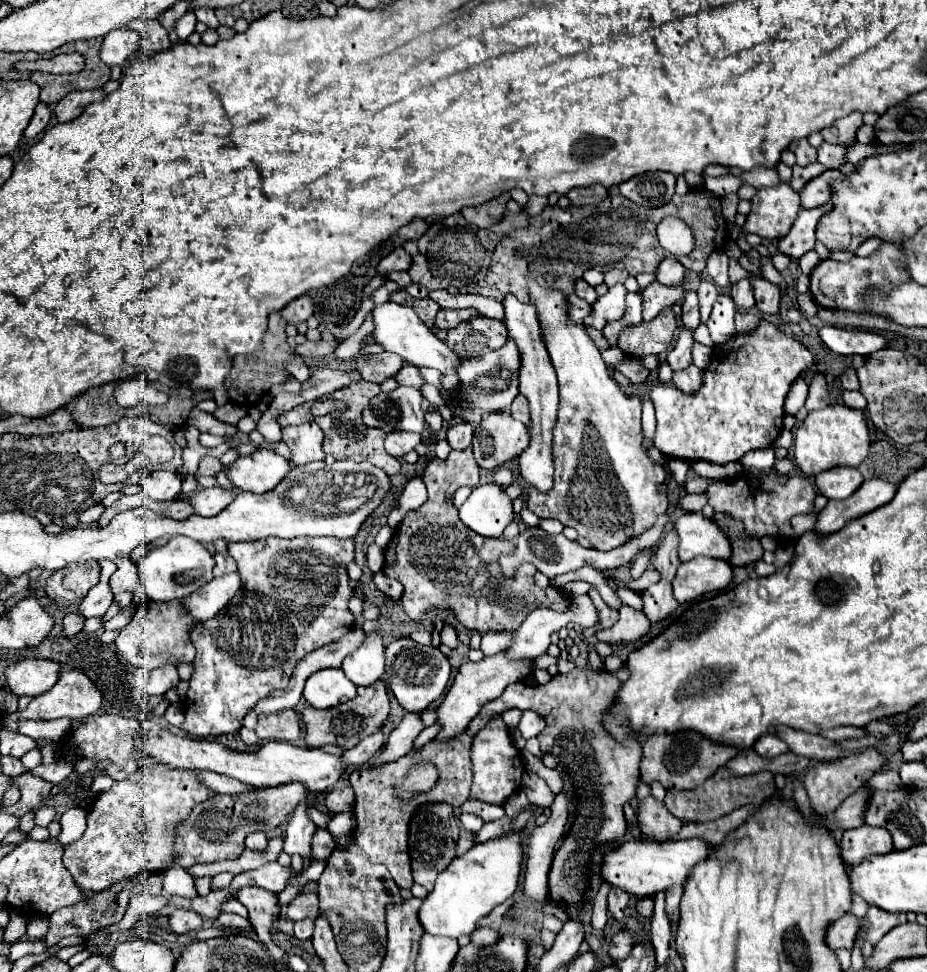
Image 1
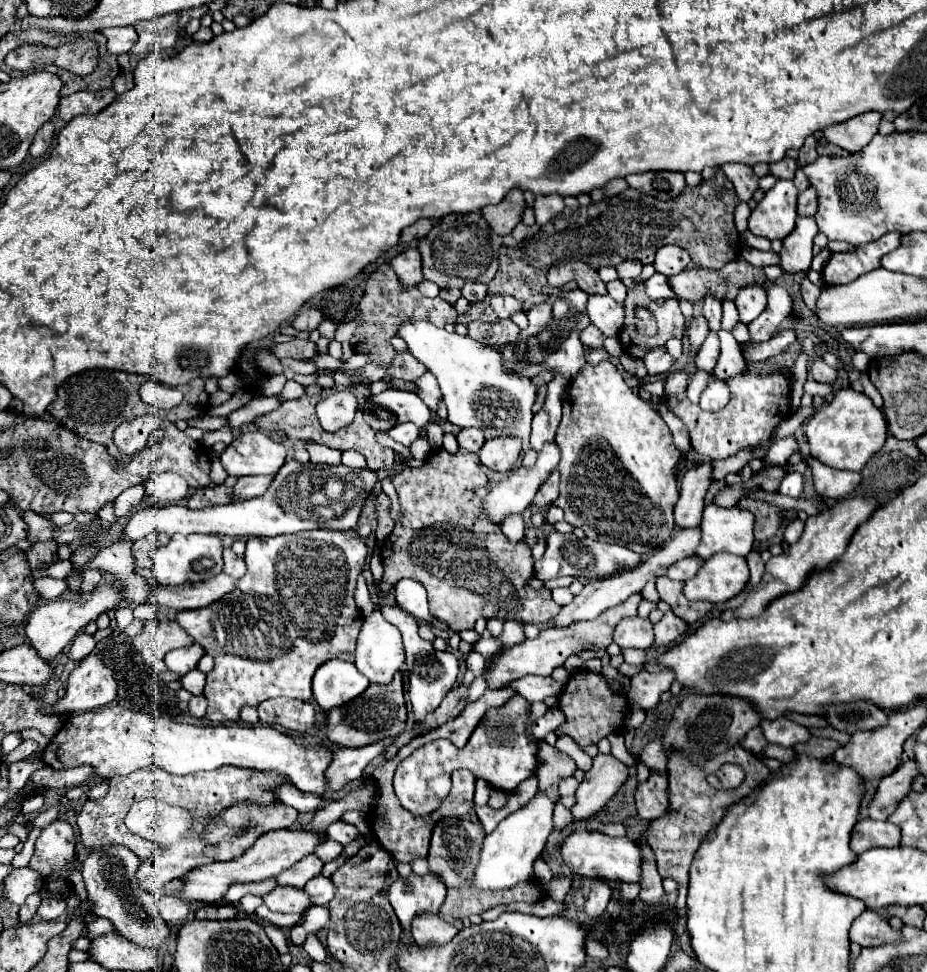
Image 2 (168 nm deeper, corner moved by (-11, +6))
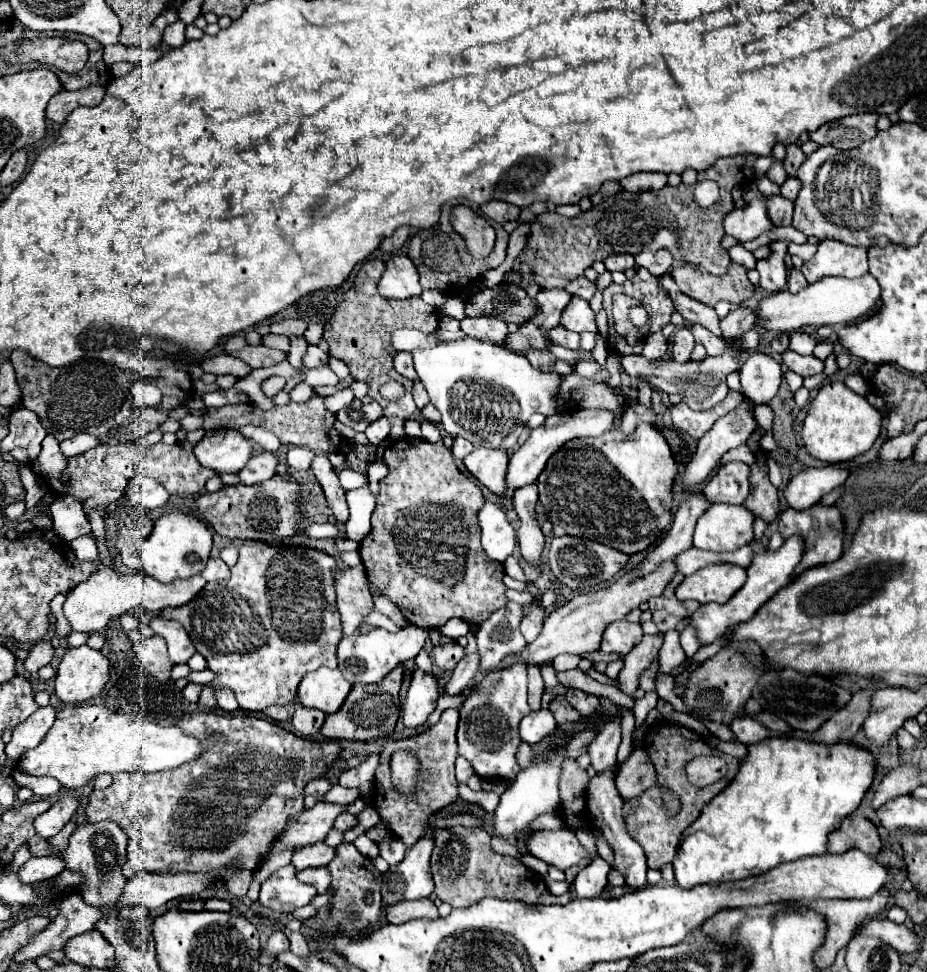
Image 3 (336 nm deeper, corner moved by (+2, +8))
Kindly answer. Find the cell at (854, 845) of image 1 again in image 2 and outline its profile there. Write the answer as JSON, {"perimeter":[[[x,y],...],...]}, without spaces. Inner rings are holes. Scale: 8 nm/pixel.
{"perimeter":[[[859,820],[851,832],[851,850],[855,854],[861,854],[869,848],[883,846],[883,848],[895,848],[901,840],[899,826],[891,822],[877,822],[877,820]]]}

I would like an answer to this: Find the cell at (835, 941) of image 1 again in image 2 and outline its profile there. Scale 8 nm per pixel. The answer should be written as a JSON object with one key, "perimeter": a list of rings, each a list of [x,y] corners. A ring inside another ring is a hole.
{"perimeter":[[[865,910],[851,926],[849,932],[851,942],[857,942],[865,948],[875,948],[875,946],[887,946],[893,942],[901,942],[901,932],[893,930],[887,922],[887,918],[879,916],[873,910]]]}

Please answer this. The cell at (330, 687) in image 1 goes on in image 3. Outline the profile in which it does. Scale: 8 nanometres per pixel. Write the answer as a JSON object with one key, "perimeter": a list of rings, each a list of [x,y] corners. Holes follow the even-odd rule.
{"perimeter":[[[322,666],[316,672],[304,676],[298,688],[298,700],[302,706],[332,714],[342,706],[350,688],[352,684],[338,670]]]}

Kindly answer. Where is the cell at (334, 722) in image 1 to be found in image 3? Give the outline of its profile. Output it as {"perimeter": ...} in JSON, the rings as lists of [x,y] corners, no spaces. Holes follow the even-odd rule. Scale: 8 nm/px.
{"perimeter":[[[400,666],[394,668],[388,676],[384,676],[384,680],[378,684],[354,684],[342,708],[326,716],[320,734],[328,740],[364,740],[364,742],[390,734],[396,726],[400,712],[400,700],[398,700],[400,684],[402,684]]]}

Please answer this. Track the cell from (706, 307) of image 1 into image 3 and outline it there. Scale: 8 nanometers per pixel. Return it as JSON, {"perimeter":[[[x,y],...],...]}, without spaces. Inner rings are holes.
{"perimeter":[[[692,326],[692,334],[694,334],[694,338],[696,338],[696,342],[700,342],[706,350],[708,350],[708,354],[710,356],[718,356],[722,350],[724,350],[724,340],[722,338],[718,338],[718,336],[714,336],[708,328],[704,328],[704,326]]]}

